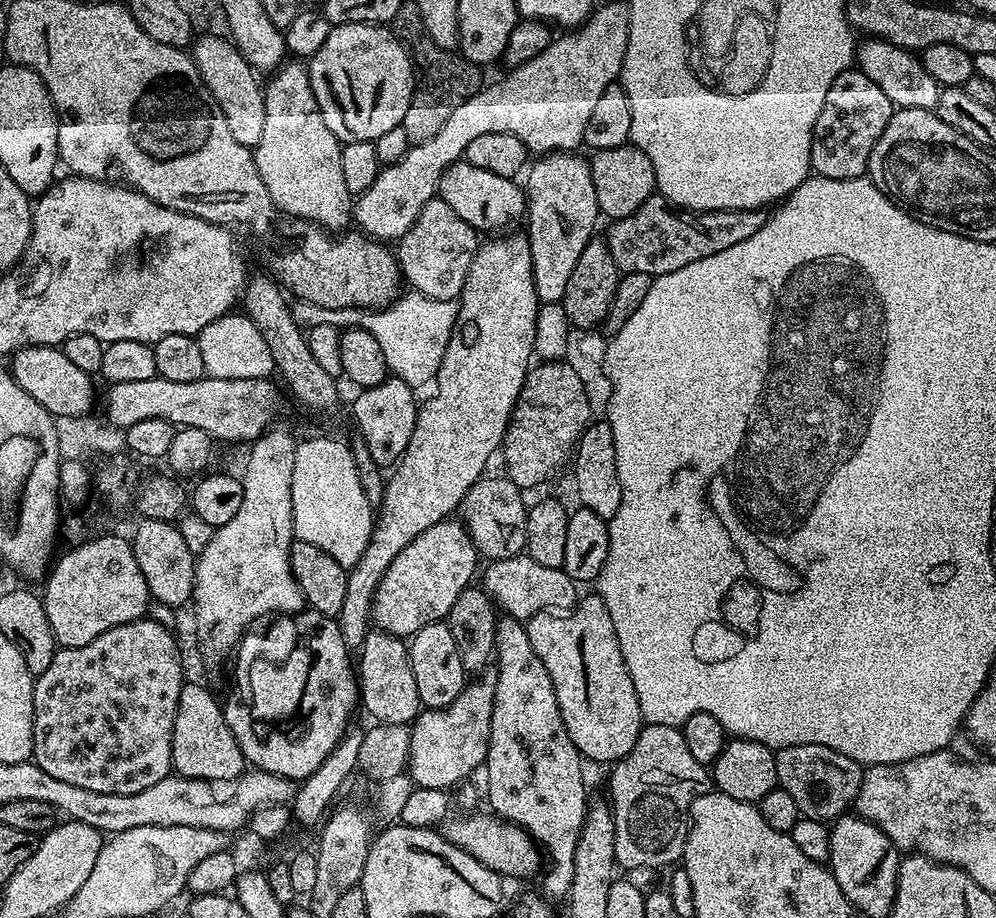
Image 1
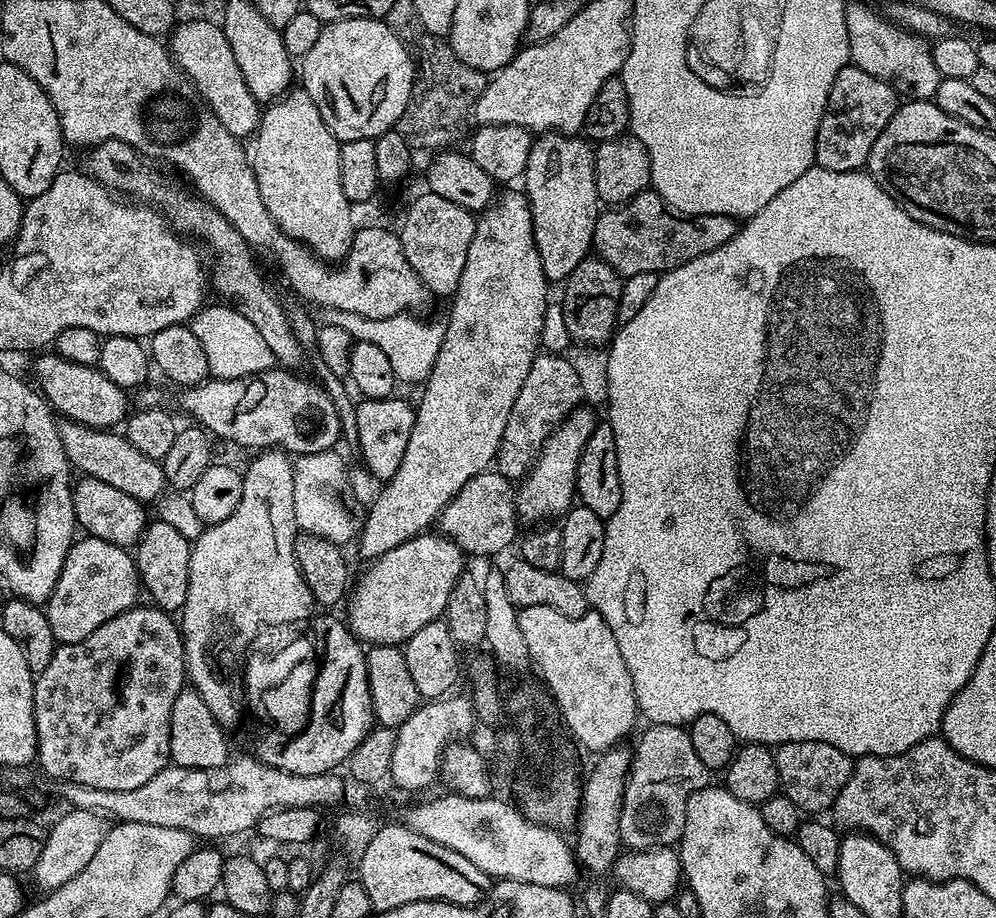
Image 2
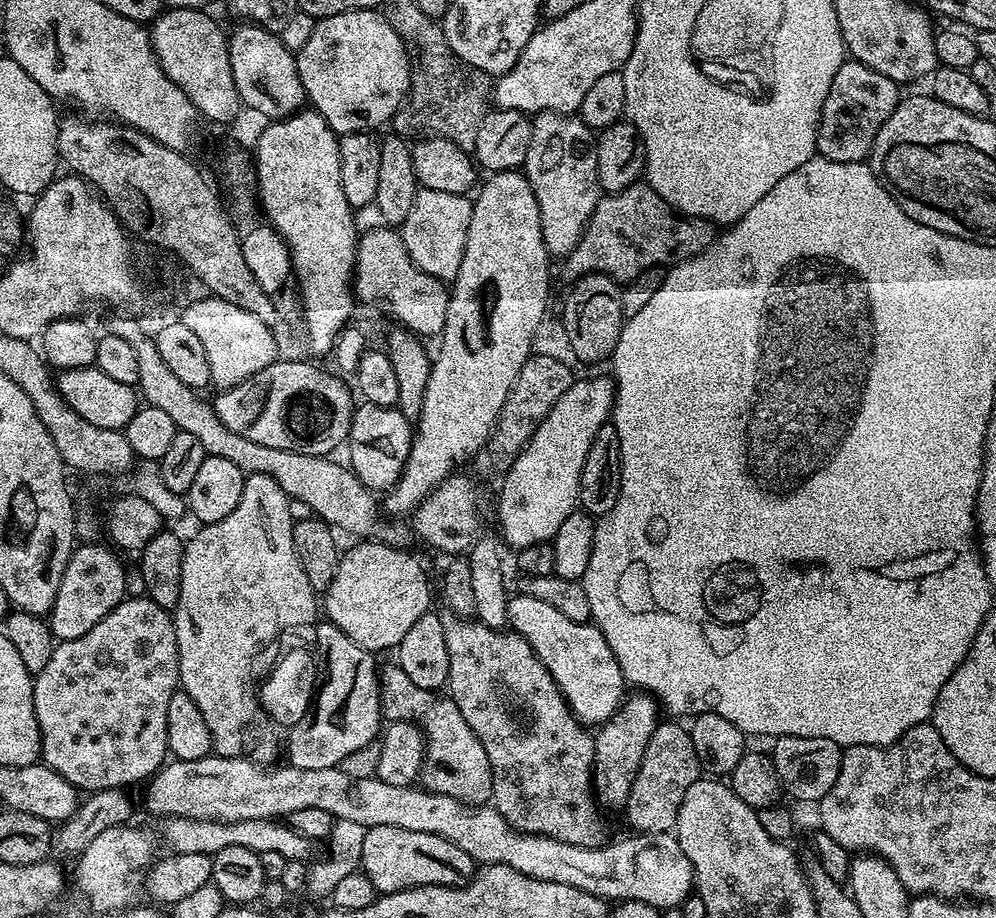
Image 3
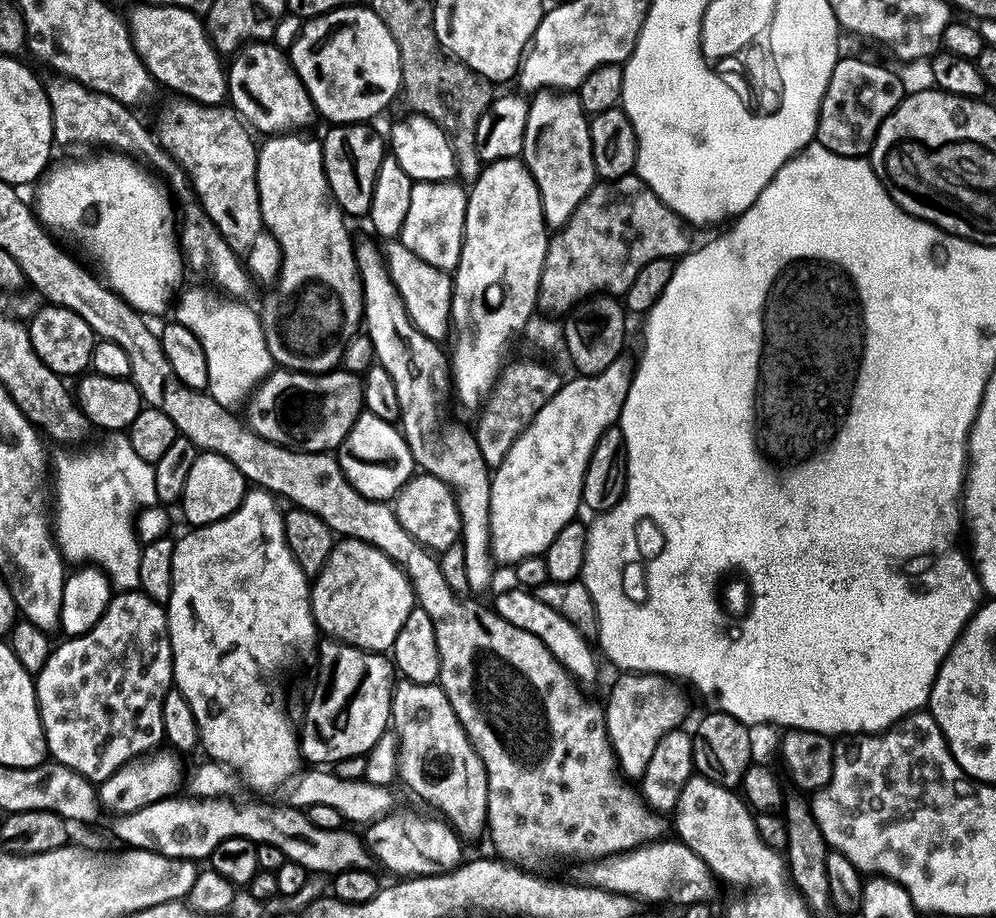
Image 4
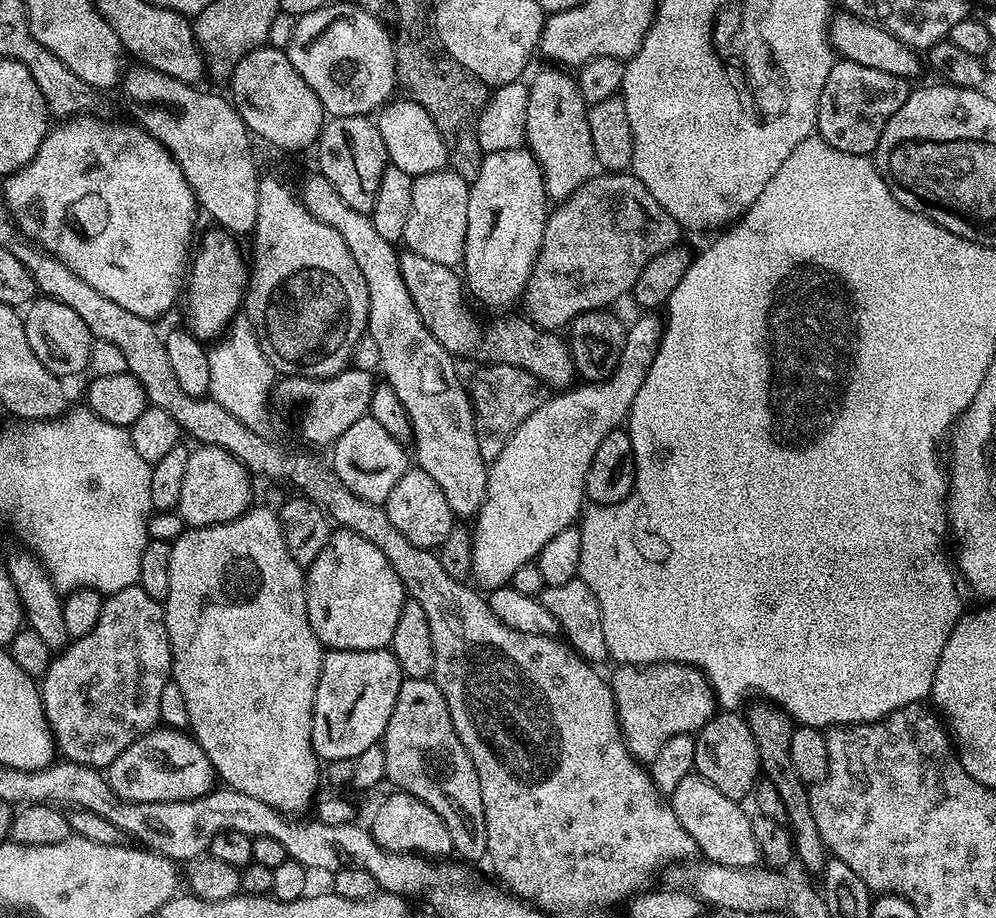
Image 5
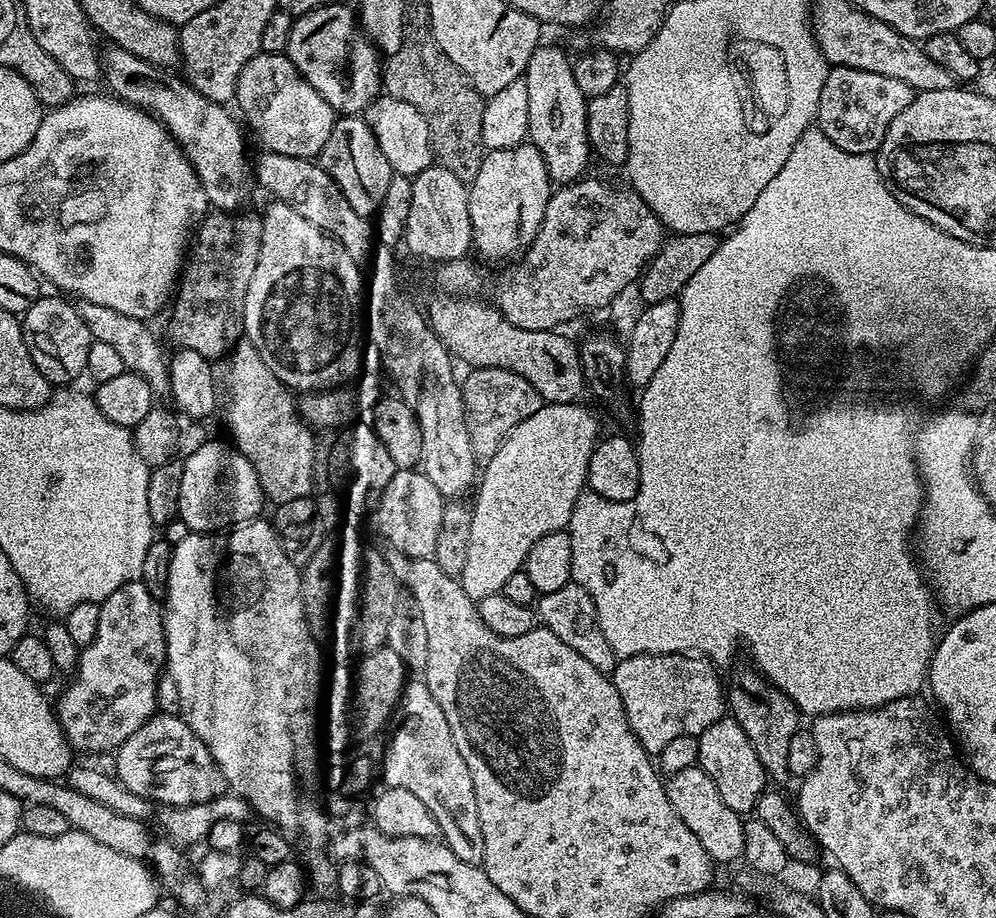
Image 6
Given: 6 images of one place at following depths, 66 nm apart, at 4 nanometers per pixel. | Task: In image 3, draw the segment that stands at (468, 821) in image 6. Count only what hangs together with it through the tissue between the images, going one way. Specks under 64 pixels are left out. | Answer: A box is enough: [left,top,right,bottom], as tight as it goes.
[379,662,492,806]

